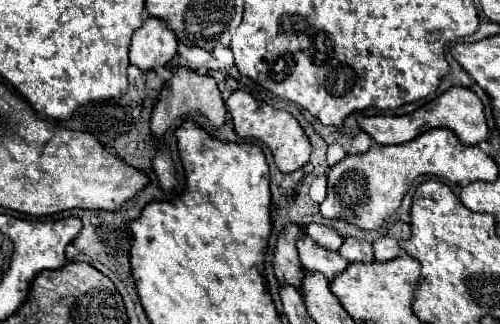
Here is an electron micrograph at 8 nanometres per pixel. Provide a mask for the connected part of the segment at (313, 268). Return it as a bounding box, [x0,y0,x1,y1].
[298,235,348,281]

